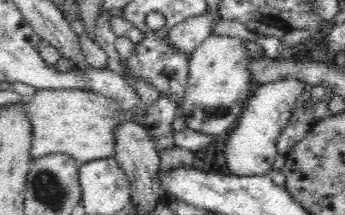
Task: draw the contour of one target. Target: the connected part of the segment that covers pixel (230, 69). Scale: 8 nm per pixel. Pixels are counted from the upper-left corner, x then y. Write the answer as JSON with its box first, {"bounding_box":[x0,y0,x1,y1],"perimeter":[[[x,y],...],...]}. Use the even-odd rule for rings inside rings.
{"bounding_box":[180,36,252,136],"perimeter":[[[210,36],[206,42],[202,42],[192,54],[190,54],[190,66],[188,66],[188,82],[186,90],[180,100],[180,116],[186,120],[186,128],[194,130],[198,134],[206,136],[218,136],[226,134],[228,128],[236,126],[236,120],[242,118],[242,102],[246,96],[252,96],[250,92],[250,72],[248,72],[248,60],[246,48],[242,46],[242,40],[238,38],[226,38],[226,36]]]}

